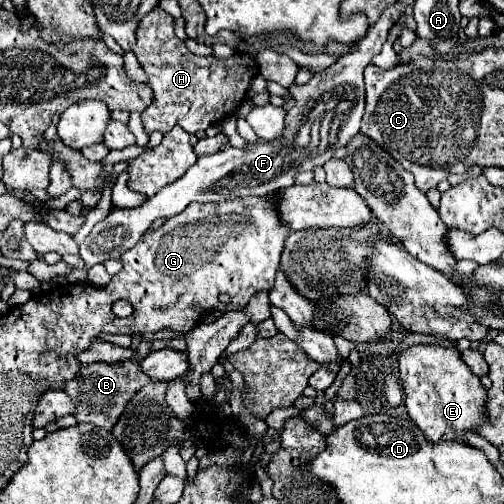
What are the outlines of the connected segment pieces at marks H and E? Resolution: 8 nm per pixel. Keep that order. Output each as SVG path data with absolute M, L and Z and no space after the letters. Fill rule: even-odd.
M155 7L139 21L137 29L133 53L139 59L147 75L147 85L153 91L151 105L141 113L147 135L155 129L167 133L175 125L183 127L187 133L197 133L211 125L223 123L243 103L249 83L257 73L255 59L243 51L237 51L227 59L193 55L175 35L173 21L175 19L169 13Z
M437 343L413 345L399 355L399 377L403 381L405 407L427 441L463 441L465 431L483 425L485 389L479 377L463 363L457 347Z

